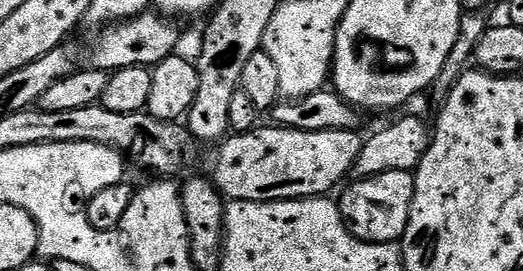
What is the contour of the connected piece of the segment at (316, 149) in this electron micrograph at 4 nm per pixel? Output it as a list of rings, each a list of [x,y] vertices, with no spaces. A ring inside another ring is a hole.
[[[264,124],[245,134],[225,137],[219,143],[210,178],[221,195],[234,202],[285,202],[288,198],[328,196],[347,174],[353,173],[361,145],[361,135],[355,130],[298,132]]]

